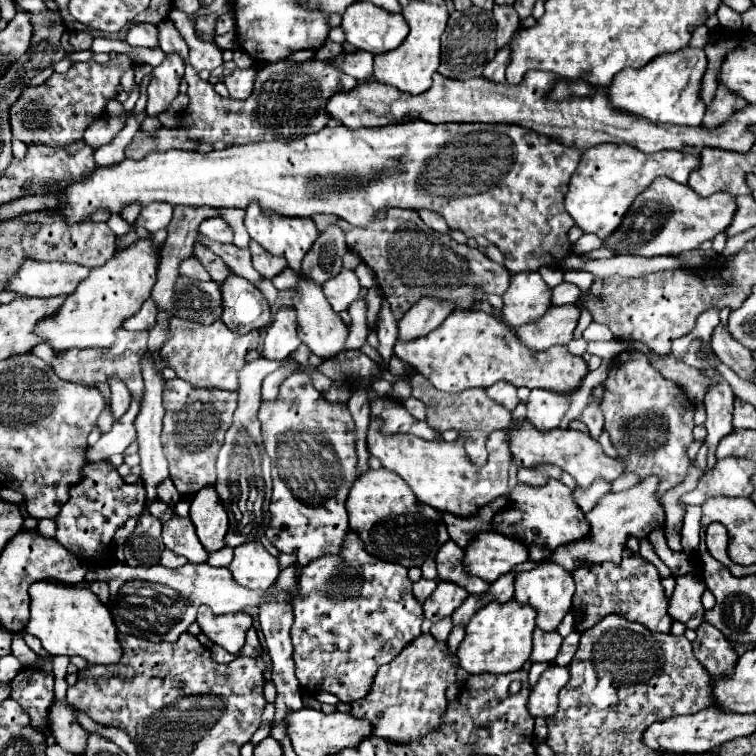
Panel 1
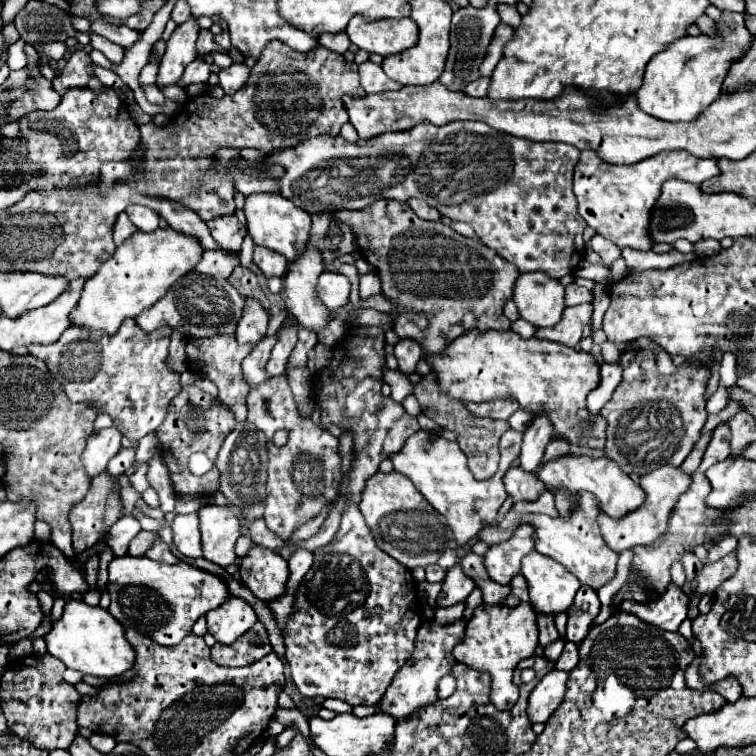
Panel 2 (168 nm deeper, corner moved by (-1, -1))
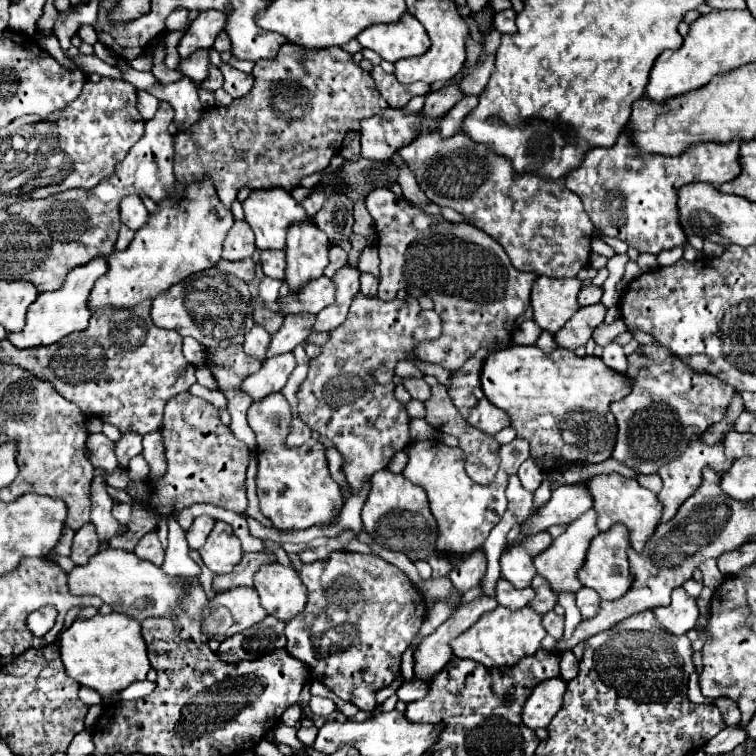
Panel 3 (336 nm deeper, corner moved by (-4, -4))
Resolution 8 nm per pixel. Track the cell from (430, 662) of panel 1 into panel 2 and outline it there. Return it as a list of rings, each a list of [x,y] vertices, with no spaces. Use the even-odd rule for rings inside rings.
[[[458,619],[448,625],[440,625],[436,621],[422,623],[416,635],[414,653],[406,661],[402,671],[398,671],[398,675],[392,679],[390,687],[386,689],[386,695],[380,701],[380,711],[394,715],[394,719],[406,719],[406,715],[412,715],[418,707],[434,703],[438,699],[436,685],[440,677],[448,675],[452,671],[452,665],[456,663],[452,649],[458,645],[462,635],[464,635],[464,619]]]

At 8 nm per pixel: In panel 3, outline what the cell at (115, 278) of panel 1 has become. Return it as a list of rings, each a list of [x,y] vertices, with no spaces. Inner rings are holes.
[[[207,180],[187,186],[187,196],[181,192],[179,184],[177,190],[177,196],[181,198],[179,202],[159,204],[149,222],[135,232],[133,242],[125,250],[113,250],[107,258],[109,270],[95,282],[89,296],[93,314],[103,308],[125,310],[137,306],[139,302],[153,300],[157,294],[163,294],[169,286],[181,282],[183,278],[217,264],[223,240],[235,222],[231,210],[221,206]]]

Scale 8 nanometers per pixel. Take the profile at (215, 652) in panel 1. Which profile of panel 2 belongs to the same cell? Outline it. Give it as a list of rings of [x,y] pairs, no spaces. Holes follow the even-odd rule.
[[[258,621],[232,645],[216,643],[212,647],[212,661],[218,665],[226,665],[226,667],[244,667],[244,665],[250,665],[262,659],[270,651],[272,651],[272,645],[268,641],[266,627]]]

